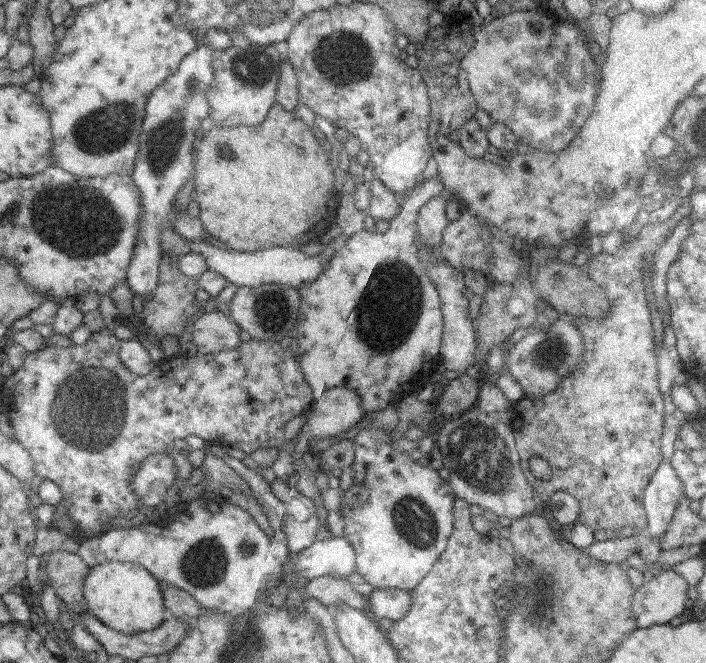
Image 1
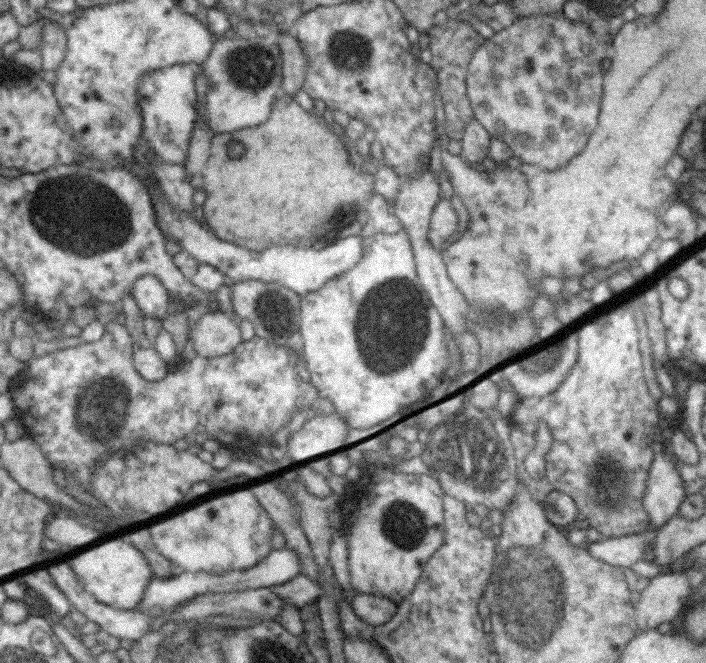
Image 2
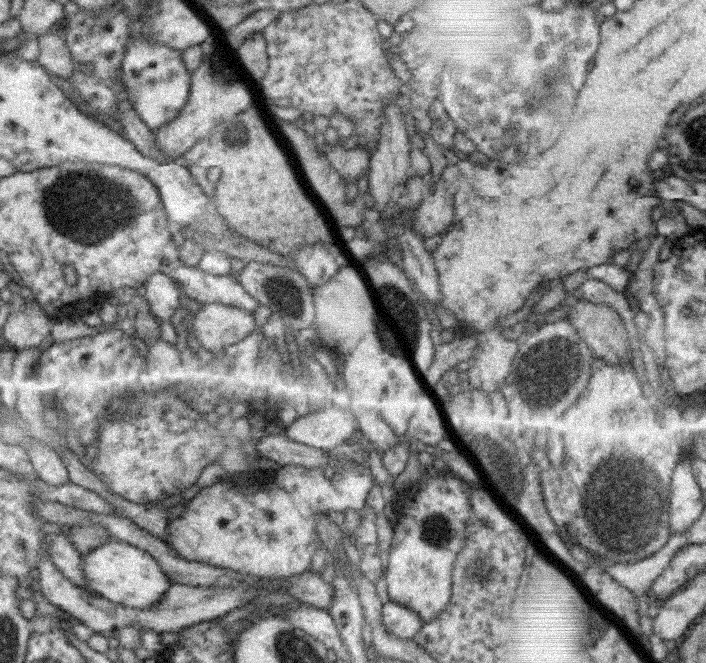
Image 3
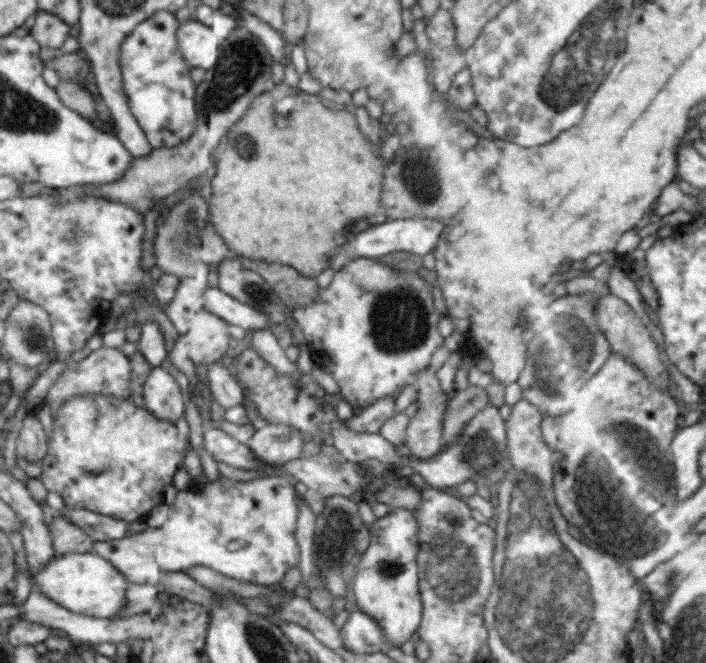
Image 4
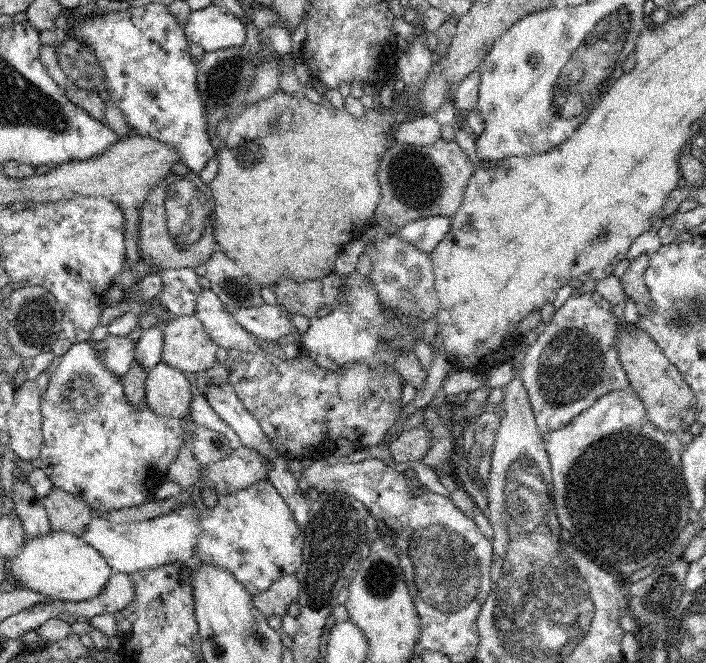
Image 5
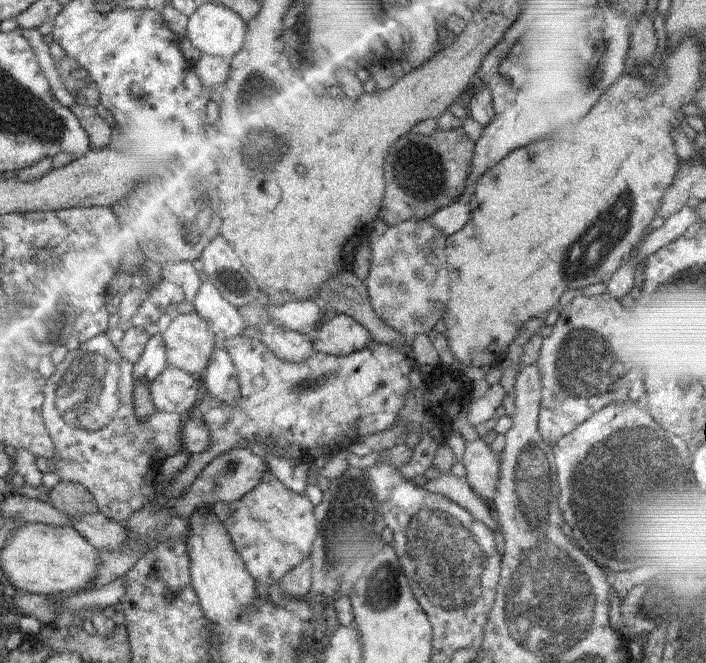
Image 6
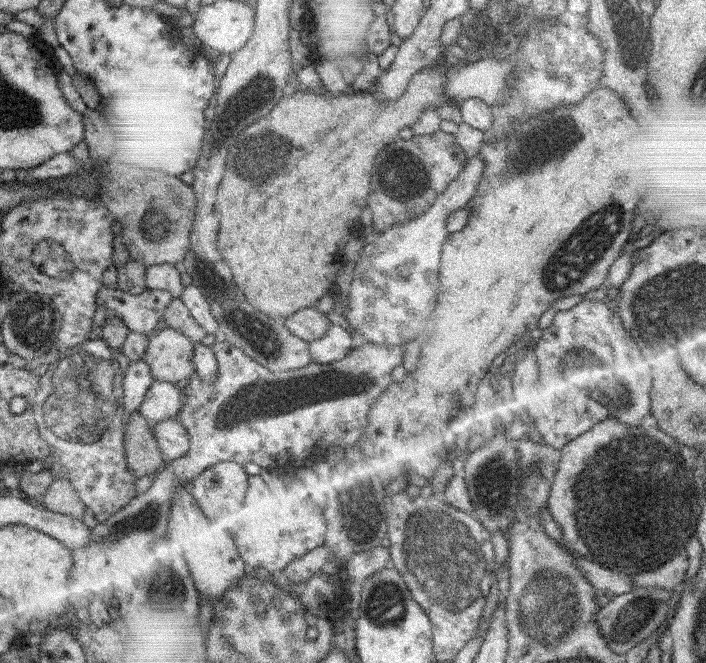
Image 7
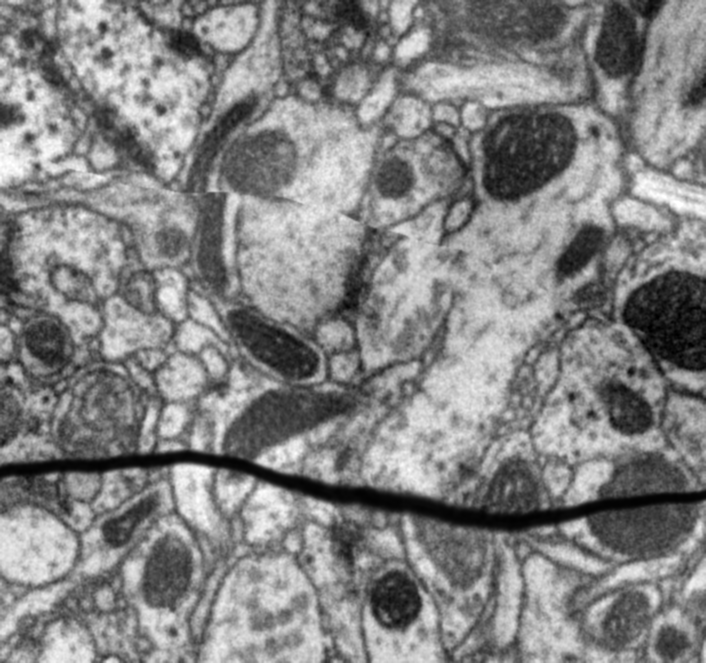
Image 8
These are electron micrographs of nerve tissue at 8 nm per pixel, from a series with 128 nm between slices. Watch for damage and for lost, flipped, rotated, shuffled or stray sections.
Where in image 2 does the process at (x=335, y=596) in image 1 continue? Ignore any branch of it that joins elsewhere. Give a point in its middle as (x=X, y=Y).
(x=302, y=591)

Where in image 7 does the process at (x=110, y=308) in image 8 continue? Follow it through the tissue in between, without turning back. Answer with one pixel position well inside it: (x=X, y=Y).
(x=143, y=314)

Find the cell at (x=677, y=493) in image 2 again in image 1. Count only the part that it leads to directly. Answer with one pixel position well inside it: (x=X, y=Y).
(x=663, y=496)

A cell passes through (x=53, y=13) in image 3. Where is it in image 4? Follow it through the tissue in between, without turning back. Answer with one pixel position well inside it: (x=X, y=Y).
(x=51, y=31)

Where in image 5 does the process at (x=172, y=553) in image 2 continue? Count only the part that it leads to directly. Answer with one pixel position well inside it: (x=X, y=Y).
(x=253, y=534)

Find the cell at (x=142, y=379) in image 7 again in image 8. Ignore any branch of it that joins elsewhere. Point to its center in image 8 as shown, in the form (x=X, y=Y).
(x=147, y=440)

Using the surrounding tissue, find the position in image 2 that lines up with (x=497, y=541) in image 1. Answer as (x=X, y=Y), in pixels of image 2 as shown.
(x=489, y=541)

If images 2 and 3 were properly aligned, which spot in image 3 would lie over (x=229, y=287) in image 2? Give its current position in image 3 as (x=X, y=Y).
(x=245, y=272)

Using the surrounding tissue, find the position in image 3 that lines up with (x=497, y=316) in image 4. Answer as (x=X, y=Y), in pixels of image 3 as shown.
(x=488, y=326)

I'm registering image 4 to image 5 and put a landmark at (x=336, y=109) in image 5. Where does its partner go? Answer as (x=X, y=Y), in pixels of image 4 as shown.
(x=340, y=105)

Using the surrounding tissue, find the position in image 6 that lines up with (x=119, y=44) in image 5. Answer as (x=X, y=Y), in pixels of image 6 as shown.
(x=113, y=48)

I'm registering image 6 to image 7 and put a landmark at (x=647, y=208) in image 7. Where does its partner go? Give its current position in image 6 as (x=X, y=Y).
(x=658, y=202)

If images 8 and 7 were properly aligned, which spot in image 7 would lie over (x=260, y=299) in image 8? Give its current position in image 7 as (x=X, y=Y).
(x=245, y=289)

